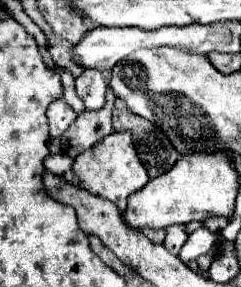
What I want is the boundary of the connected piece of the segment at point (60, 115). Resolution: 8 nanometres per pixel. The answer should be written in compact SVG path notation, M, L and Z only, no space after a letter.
M64 99L52 101L50 107L48 107L48 111L46 111L46 115L48 115L50 135L52 135L52 137L60 137L60 135L68 129L68 125L76 119L74 109L72 109Z

